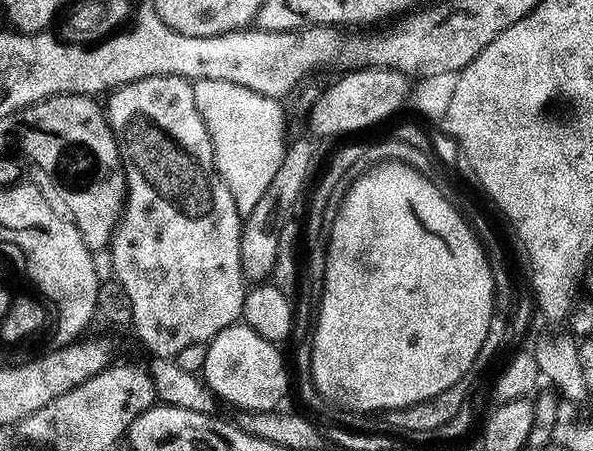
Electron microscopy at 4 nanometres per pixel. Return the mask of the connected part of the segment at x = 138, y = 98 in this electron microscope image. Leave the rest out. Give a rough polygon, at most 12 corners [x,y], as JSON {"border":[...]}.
{"border":[[150,77],[109,94],[112,124],[148,113],[206,169],[216,169],[194,85]]}

